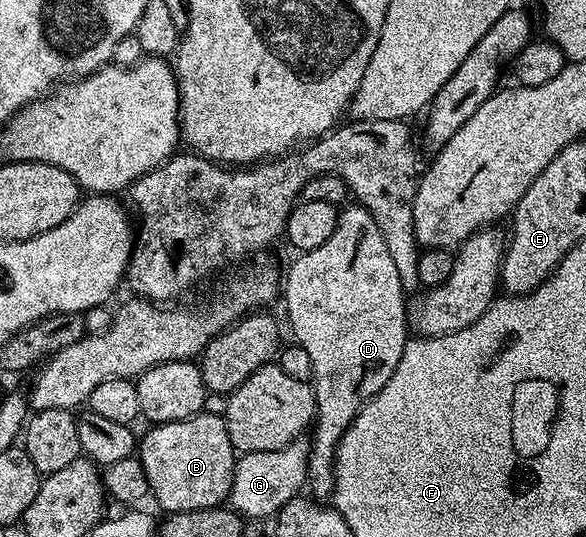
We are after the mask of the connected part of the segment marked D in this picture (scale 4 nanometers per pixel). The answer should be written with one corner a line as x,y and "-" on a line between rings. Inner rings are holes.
351,204
340,209
333,236
329,236
329,240
325,240
321,248
302,251
296,258
299,259
285,270
281,302
287,305
287,322
291,325
292,336
295,337
292,339
301,348
305,348
309,361
313,363
311,382
315,392
315,438
310,439
307,486
316,499
327,500
332,497
335,488
335,449
339,446
341,436
347,431
360,408
374,394
381,392
385,384
389,384
401,360
403,349
407,347
409,302
408,299
403,299
405,291
401,276
397,272
397,264
393,264
393,256
389,256
385,236
381,236
377,220
373,220
373,216
364,206

